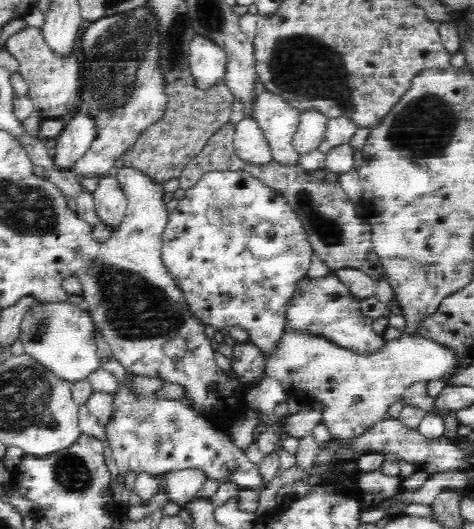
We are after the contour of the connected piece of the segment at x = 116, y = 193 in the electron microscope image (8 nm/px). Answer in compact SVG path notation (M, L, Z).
M98 176L98 187L92 194L98 217L116 230L124 219L127 206L126 196L116 176Z

